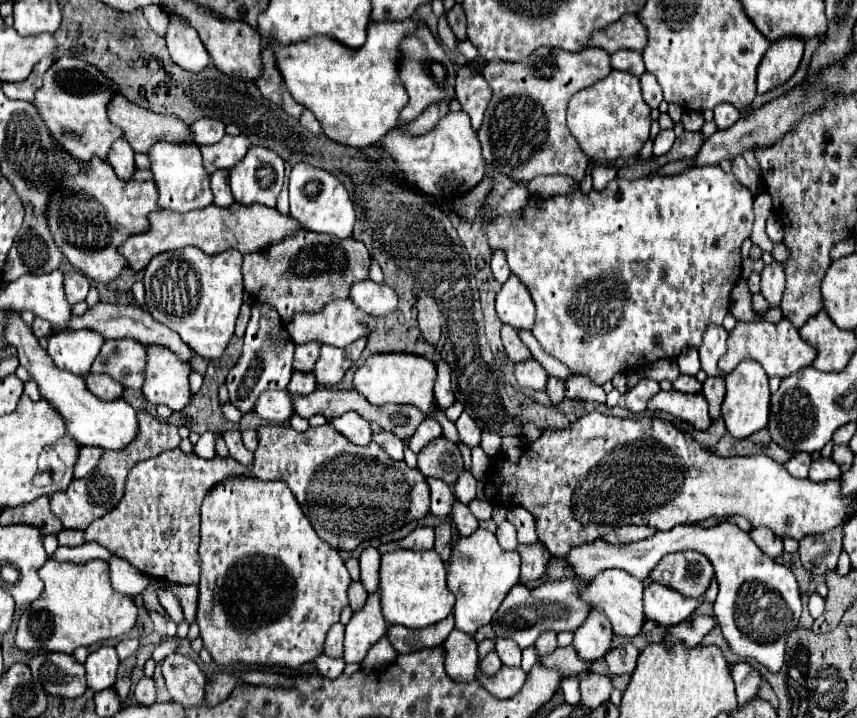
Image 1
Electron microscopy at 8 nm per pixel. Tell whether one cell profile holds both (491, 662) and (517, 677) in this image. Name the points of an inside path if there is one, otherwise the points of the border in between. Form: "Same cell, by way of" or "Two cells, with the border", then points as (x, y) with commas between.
Two cells, with the border (479, 671), (482, 672), (482, 674), (486, 678), (494, 678), (494, 676), (497, 675), (497, 673), (501, 670), (502, 666)

